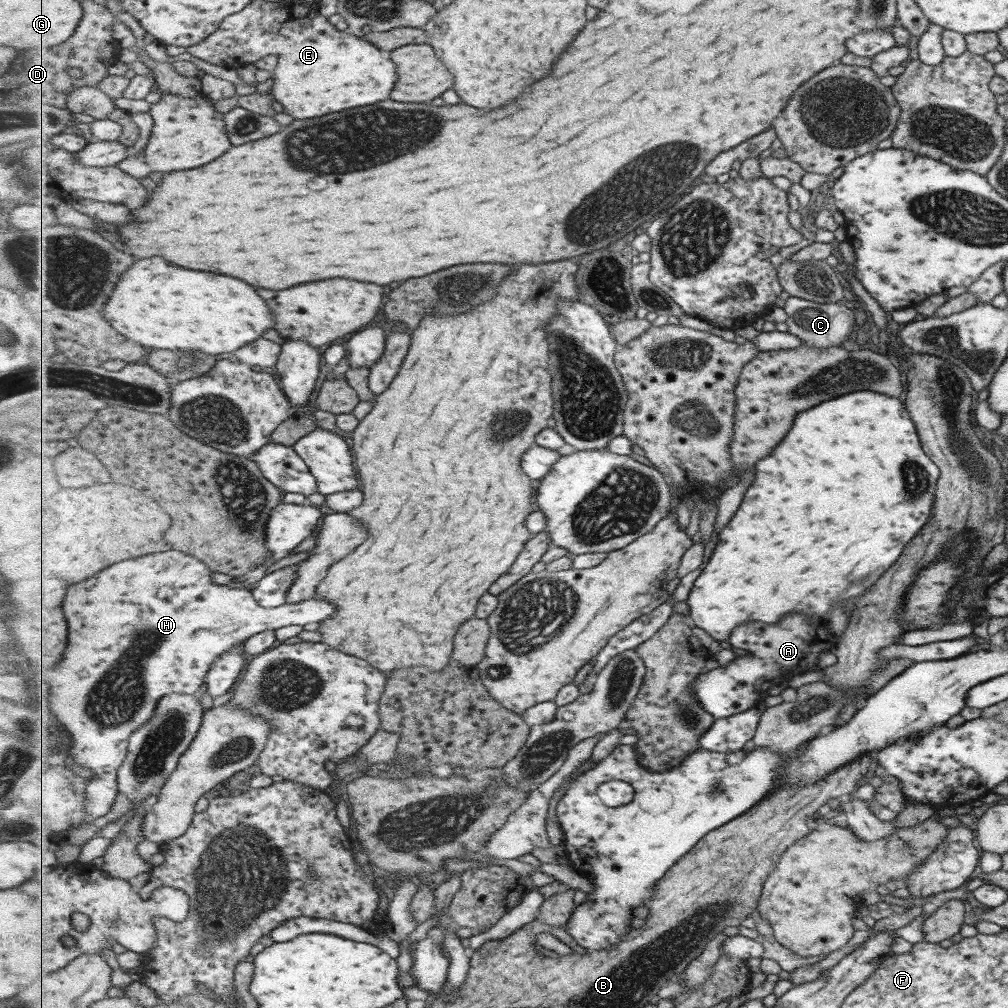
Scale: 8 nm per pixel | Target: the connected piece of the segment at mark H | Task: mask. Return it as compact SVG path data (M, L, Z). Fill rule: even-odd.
M169 550L169 552L159 552L159 554L147 554L147 556L143 556L143 558L135 558L135 560L127 560L127 562L119 562L119 564L115 564L115 566L109 566L107 570L103 570L103 574L99 574L99 576L95 576L95 578L89 578L87 582L81 582L81 584L77 584L77 586L71 586L65 600L67 600L67 602L64 602L64 613L69 622L69 646L67 646L67 650L65 650L65 654L63 654L63 660L57 665L52 664L41 668L43 672L37 672L34 667L29 667L29 670L25 670L25 678L27 682L29 682L28 686L30 690L31 688L35 688L35 684L31 684L31 682L45 680L45 686L41 684L41 688L45 688L45 700L37 700L37 704L45 704L50 712L55 712L57 716L61 716L63 729L67 728L67 730L69 730L69 734L72 737L72 744L67 754L69 756L69 762L87 767L93 772L92 777L89 778L90 782L87 784L87 804L85 804L85 807L88 808L88 814L90 814L86 820L87 824L93 822L94 819L100 816L105 816L105 814L113 810L117 792L120 792L118 772L121 765L126 761L130 747L130 737L135 730L151 721L158 703L161 702L165 696L169 694L196 694L199 688L203 686L203 683L206 683L206 674L210 672L211 665L215 664L217 659L223 657L223 653L229 653L229 649L233 649L233 647L241 643L241 641L246 641L254 637L255 634L262 633L266 630L277 630L277 628L291 626L291 624L299 624L299 626L319 624L319 622L335 616L335 612L337 612L337 605L335 605L335 603L331 603L331 601L327 601L327 599L321 599L319 596L297 604L285 603L284 605L273 608L261 606L261 604L255 600L252 591L248 588L237 589L233 588L231 584L215 584L215 582L213 582L213 572L206 566L206 563L179 550Z

